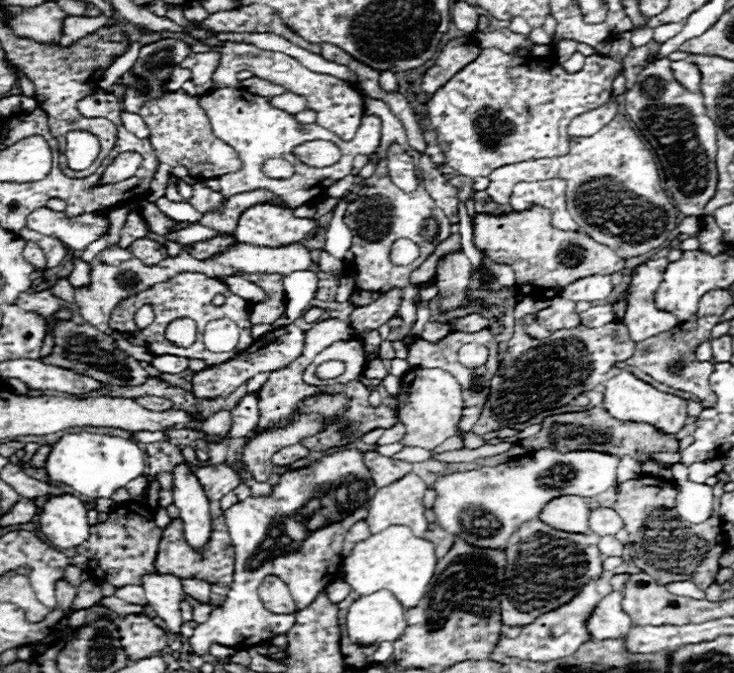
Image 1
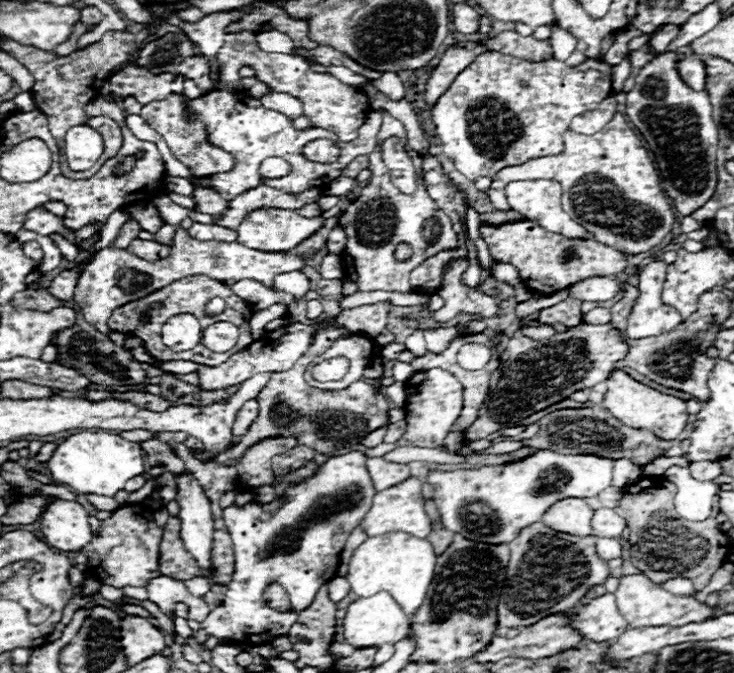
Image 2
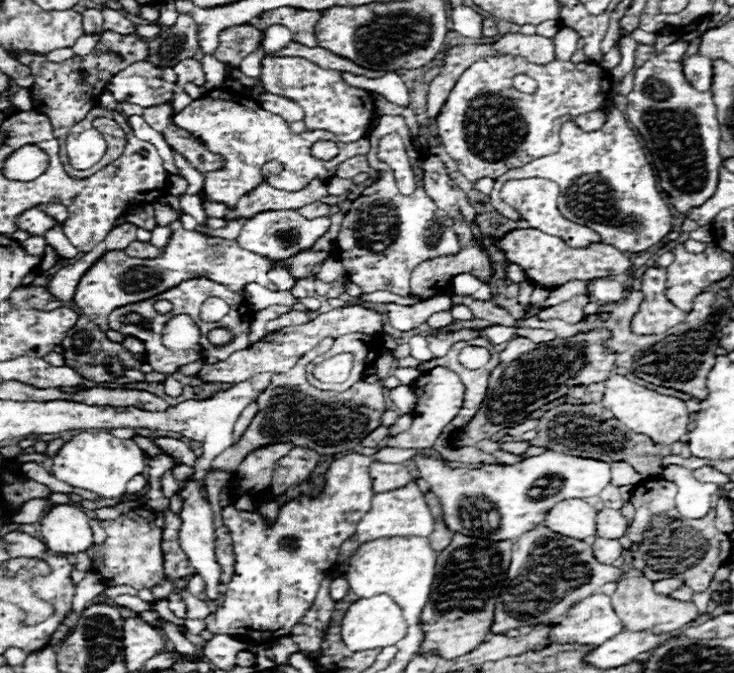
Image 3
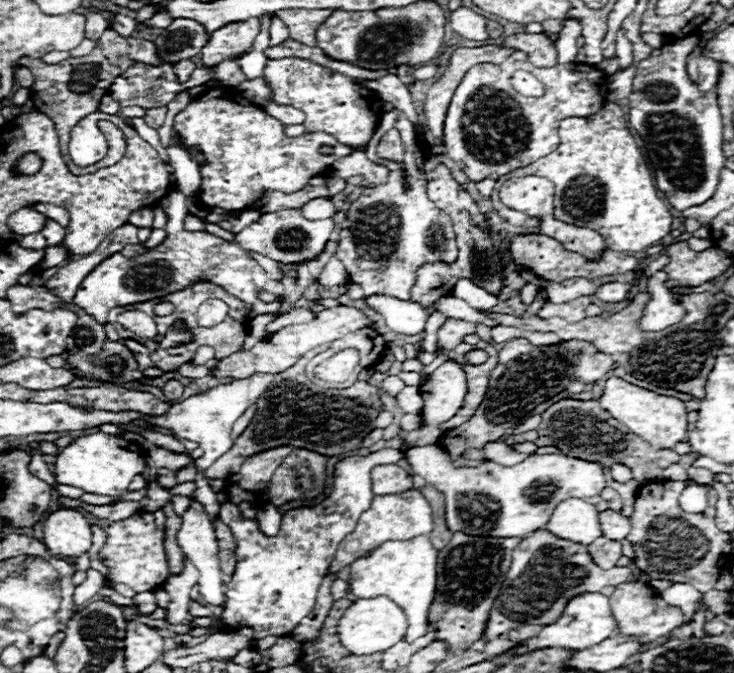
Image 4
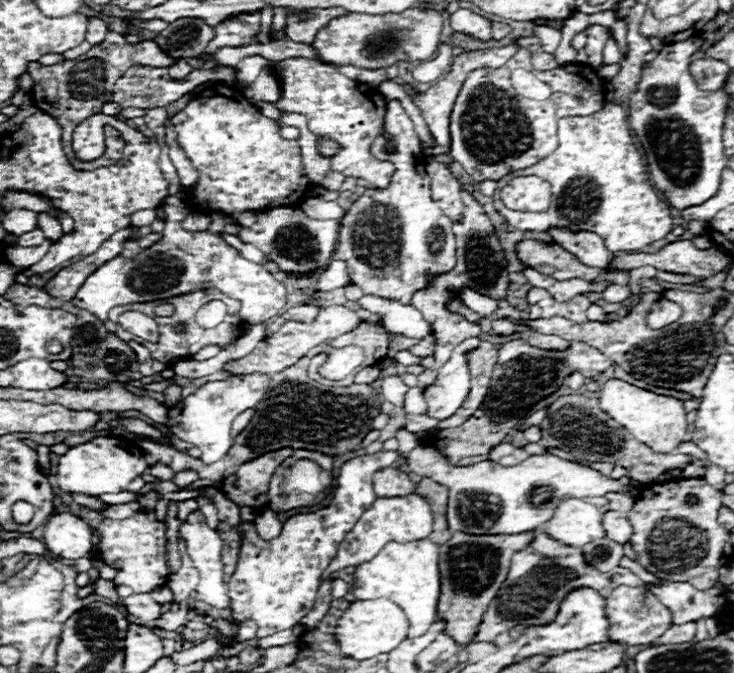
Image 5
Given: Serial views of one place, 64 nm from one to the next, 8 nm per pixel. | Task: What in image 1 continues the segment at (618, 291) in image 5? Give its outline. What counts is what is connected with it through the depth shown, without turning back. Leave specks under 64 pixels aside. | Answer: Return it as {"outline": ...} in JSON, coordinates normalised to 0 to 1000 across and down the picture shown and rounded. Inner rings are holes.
{"outline":[[[801,410],[768,425],[763,431],[763,440],[782,449],[790,449],[790,446],[809,449],[809,446],[823,446],[834,431],[837,425],[831,419],[831,410]]]}

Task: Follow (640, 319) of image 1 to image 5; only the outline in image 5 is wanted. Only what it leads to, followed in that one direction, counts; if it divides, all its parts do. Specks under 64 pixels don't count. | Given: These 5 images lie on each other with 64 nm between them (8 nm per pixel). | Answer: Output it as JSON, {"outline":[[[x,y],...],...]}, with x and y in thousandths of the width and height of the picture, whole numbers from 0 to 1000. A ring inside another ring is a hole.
{"outline":[[[899,443],[888,452],[883,464],[883,484],[891,490],[899,490],[916,478],[921,478],[929,467],[929,458],[921,449],[913,449],[907,443]]]}

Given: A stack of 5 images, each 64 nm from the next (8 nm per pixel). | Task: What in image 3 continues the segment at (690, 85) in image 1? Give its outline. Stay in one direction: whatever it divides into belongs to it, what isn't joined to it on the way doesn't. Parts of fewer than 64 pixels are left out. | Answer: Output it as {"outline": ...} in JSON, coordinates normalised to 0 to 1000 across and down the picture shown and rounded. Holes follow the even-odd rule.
{"outline":[[[946,80],[940,86],[932,86],[929,95],[932,113],[948,134],[967,134],[970,128],[970,89],[959,86],[954,80]]]}

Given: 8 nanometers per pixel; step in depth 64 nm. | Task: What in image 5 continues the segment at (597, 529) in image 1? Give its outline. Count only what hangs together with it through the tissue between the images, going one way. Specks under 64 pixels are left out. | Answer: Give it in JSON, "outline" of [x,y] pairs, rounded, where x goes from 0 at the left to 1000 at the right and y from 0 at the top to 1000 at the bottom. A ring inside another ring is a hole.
{"outline":[[[828,758],[823,767],[820,767],[820,782],[823,782],[823,790],[826,790],[826,799],[834,799],[845,808],[856,805],[858,802],[858,793],[861,793],[861,782],[856,776],[853,767],[845,767],[845,761],[837,761],[837,758]]]}

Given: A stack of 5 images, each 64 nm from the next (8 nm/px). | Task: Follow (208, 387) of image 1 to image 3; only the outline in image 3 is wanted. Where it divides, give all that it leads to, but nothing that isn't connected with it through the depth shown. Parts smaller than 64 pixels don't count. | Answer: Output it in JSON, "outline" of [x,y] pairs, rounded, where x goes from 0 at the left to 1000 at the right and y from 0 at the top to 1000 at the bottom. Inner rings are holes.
{"outline":[[[496,455],[455,458],[455,461],[444,464],[444,467],[433,467],[428,475],[422,475],[417,481],[392,484],[392,487],[384,487],[379,493],[362,496],[354,508],[338,514],[335,520],[327,520],[327,523],[316,526],[305,538],[297,538],[297,541],[289,541],[289,544],[278,541],[275,550],[272,550],[272,562],[278,568],[286,568],[286,571],[322,571],[322,568],[332,568],[332,565],[343,562],[346,556],[390,553],[406,538],[406,532],[411,532],[420,520],[425,520],[439,502],[444,502],[444,499],[460,502],[460,499],[480,496],[480,493],[510,499],[510,496],[520,493],[520,481],[523,481],[520,467],[512,464],[512,461],[504,461],[504,458],[496,458]]]}

